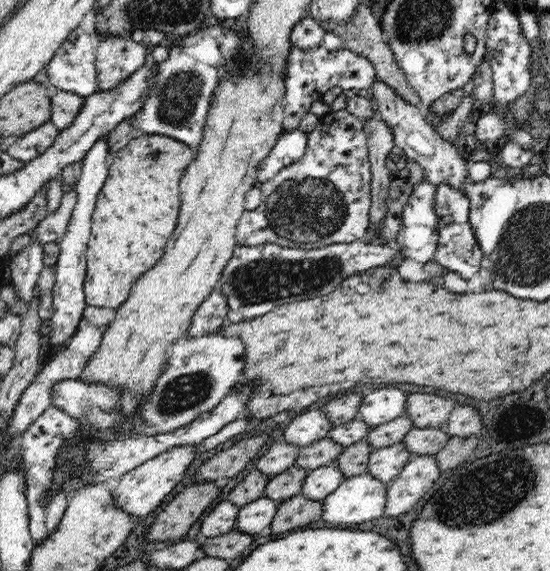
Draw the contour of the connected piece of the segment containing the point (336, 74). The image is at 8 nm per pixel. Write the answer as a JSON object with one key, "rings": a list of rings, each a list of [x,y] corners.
{"rings":[[[322,46],[316,50],[299,50],[293,48],[290,52],[290,58],[287,58],[285,68],[285,119],[283,122],[283,130],[294,130],[298,128],[300,120],[304,118],[304,114],[310,112],[312,102],[321,100],[324,94],[331,88],[338,87],[344,90],[371,90],[372,85],[378,81],[376,69],[370,59],[361,56],[359,53],[347,49],[336,50],[336,52],[328,52]]]}

